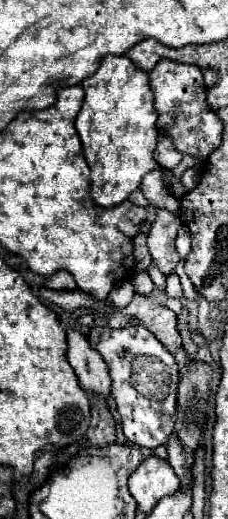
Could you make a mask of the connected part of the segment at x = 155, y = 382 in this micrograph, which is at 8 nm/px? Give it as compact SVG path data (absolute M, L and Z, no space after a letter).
M100 326L100 328L92 328L86 338L88 338L90 346L94 350L98 350L102 354L104 362L108 364L110 378L112 378L112 396L114 396L116 410L122 420L122 430L124 430L124 436L128 438L128 442L150 448L150 450L164 444L170 438L174 422L176 422L174 414L176 414L178 364L176 364L174 356L162 346L160 340L154 338L154 334L150 334L142 326L124 326L118 330L110 328L110 326Z

